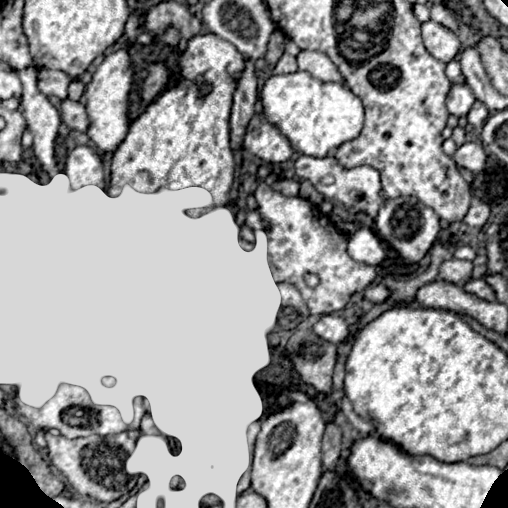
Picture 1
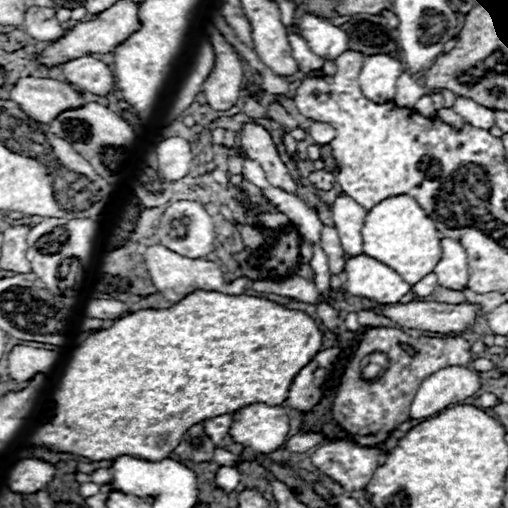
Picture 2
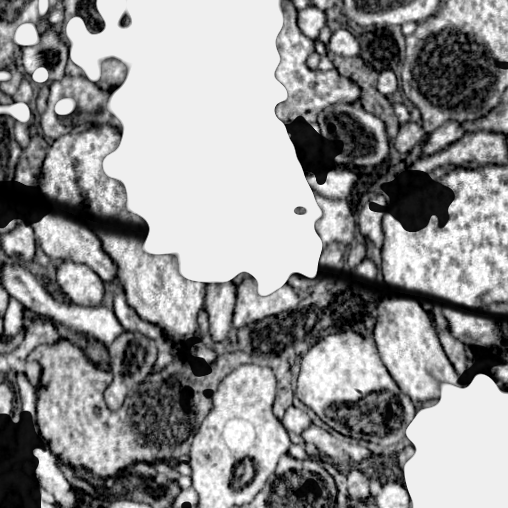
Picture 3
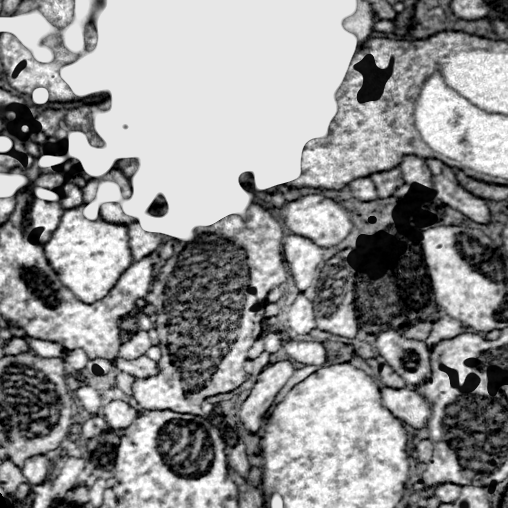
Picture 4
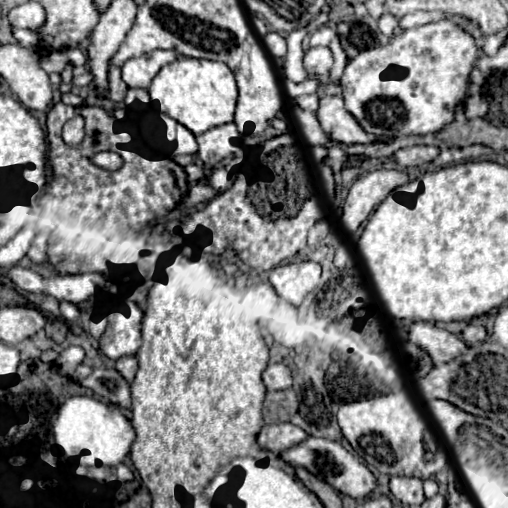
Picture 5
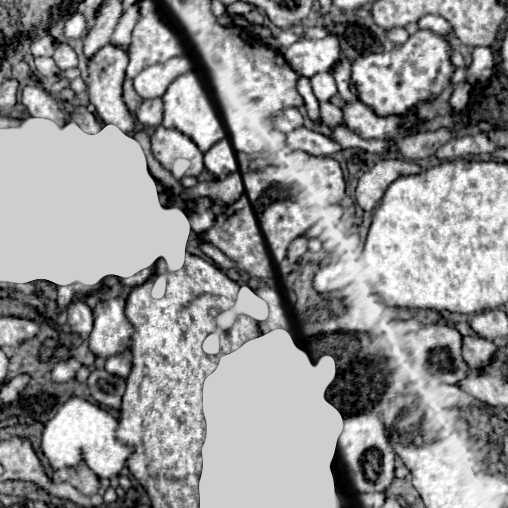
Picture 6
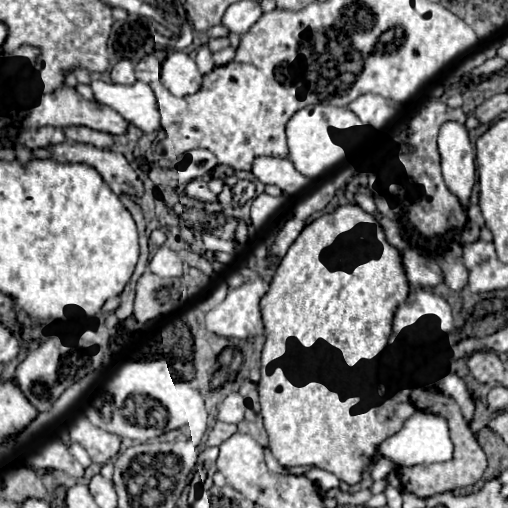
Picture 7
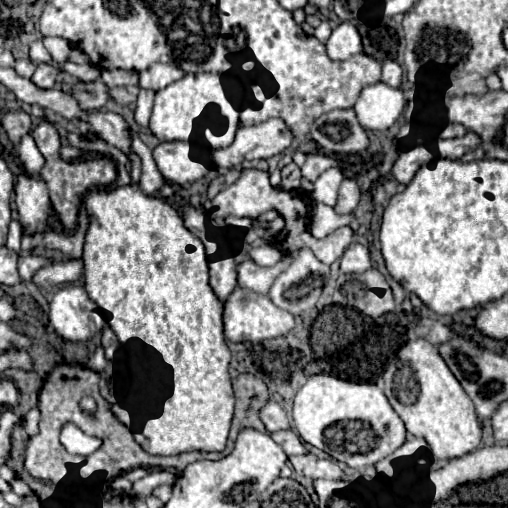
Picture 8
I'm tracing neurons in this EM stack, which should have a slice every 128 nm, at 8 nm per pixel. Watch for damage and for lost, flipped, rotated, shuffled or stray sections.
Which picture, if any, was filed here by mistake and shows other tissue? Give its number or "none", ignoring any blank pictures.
none

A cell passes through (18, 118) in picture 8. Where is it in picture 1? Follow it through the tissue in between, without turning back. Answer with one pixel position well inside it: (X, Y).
(159, 18)

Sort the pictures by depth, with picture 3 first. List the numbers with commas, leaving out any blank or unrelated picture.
3, 1, 8, 7, 2, 6, 5, 4

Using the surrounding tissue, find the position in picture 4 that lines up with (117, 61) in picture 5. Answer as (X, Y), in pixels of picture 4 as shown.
(27, 196)

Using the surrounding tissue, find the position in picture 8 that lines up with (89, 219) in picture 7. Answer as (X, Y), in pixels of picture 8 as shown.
(429, 216)

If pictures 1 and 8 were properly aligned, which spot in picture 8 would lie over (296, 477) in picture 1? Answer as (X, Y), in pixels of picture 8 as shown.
(437, 389)

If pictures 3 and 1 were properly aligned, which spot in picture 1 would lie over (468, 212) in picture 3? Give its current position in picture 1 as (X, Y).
(451, 361)

